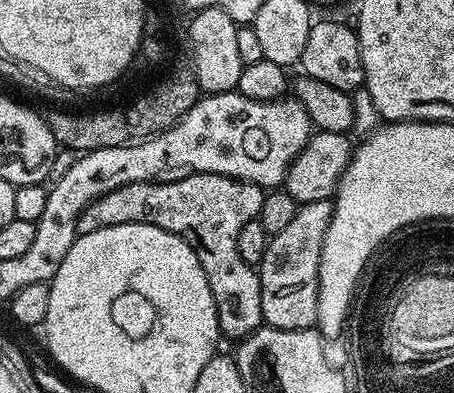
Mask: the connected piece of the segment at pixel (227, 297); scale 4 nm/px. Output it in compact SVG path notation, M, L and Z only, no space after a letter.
M194 173L173 183L142 181L109 191L89 203L77 219L77 234L121 223L145 223L185 239L209 279L209 291L213 291L213 303L217 303L220 334L238 343L264 324L259 274L256 266L245 263L237 252L237 235L241 235L241 227L247 221L258 218L264 196L260 185L212 173Z

